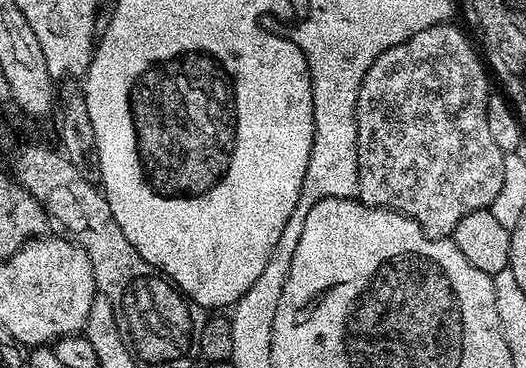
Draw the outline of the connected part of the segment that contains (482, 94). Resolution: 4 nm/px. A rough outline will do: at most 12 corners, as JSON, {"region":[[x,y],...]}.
{"region":[[458,27],[380,53],[358,197],[427,238],[489,209],[505,153]]}

